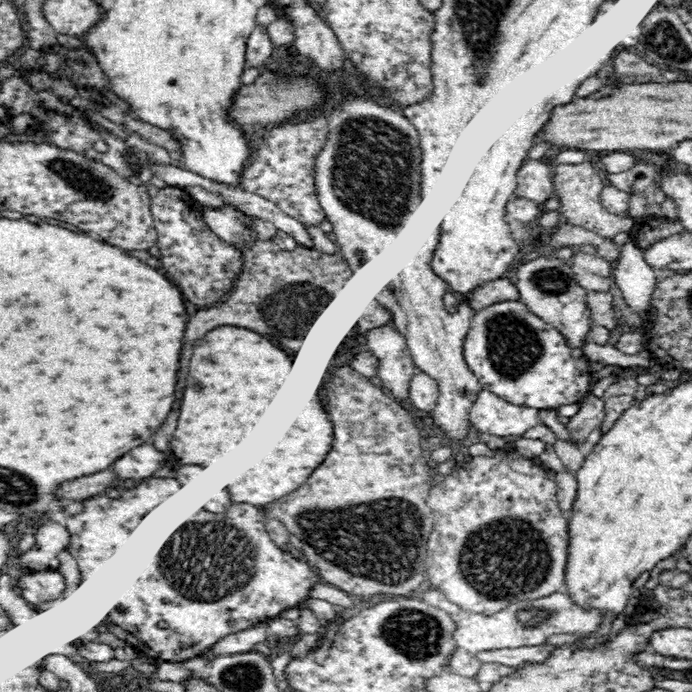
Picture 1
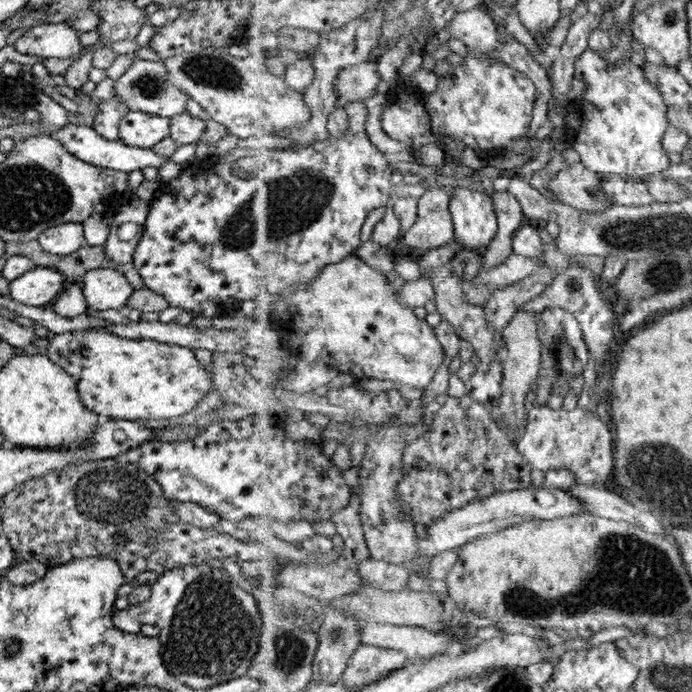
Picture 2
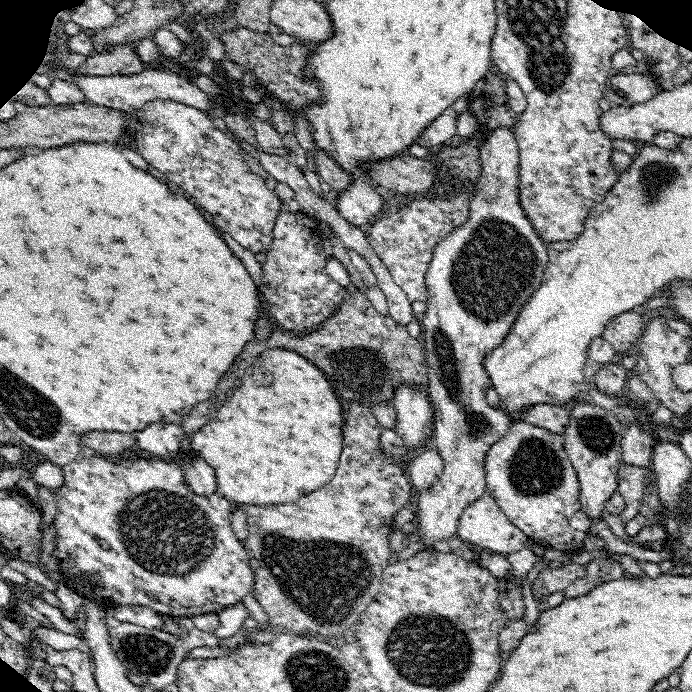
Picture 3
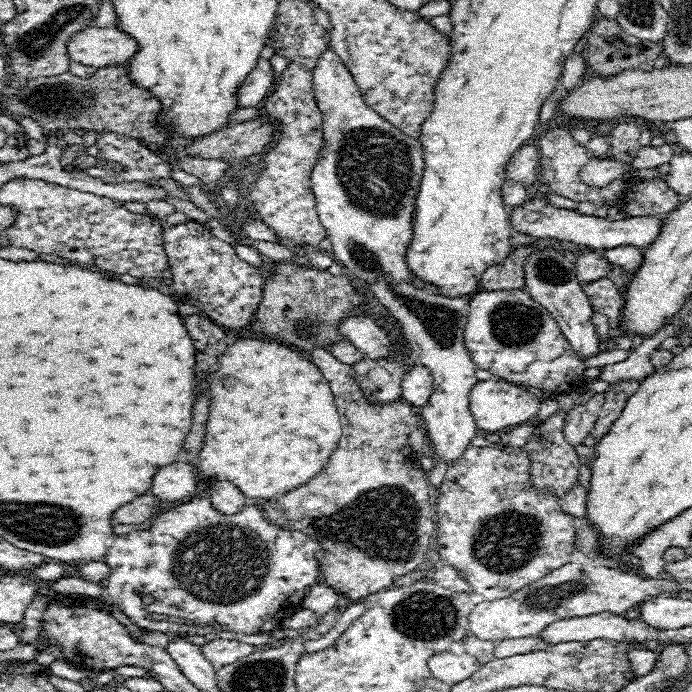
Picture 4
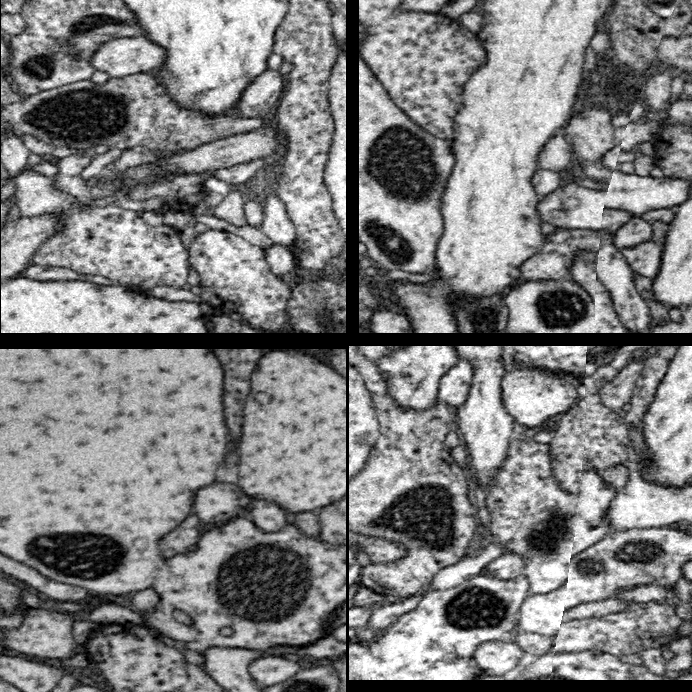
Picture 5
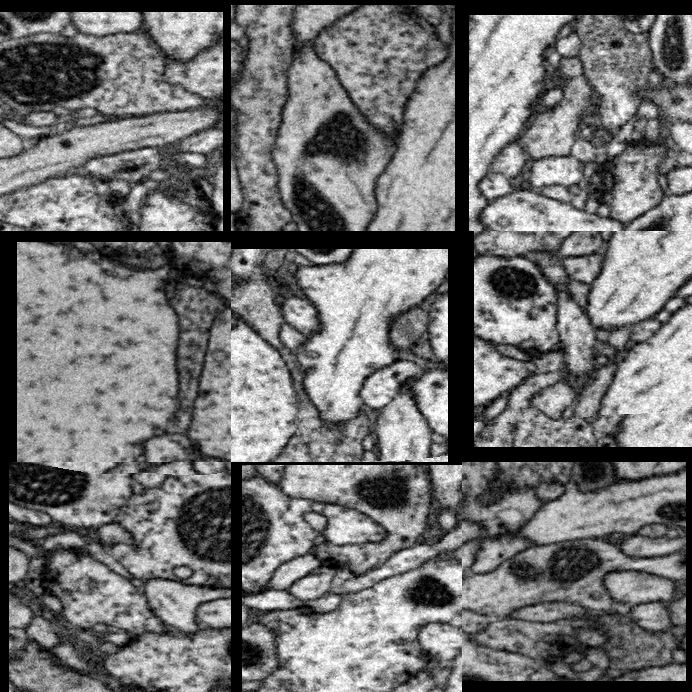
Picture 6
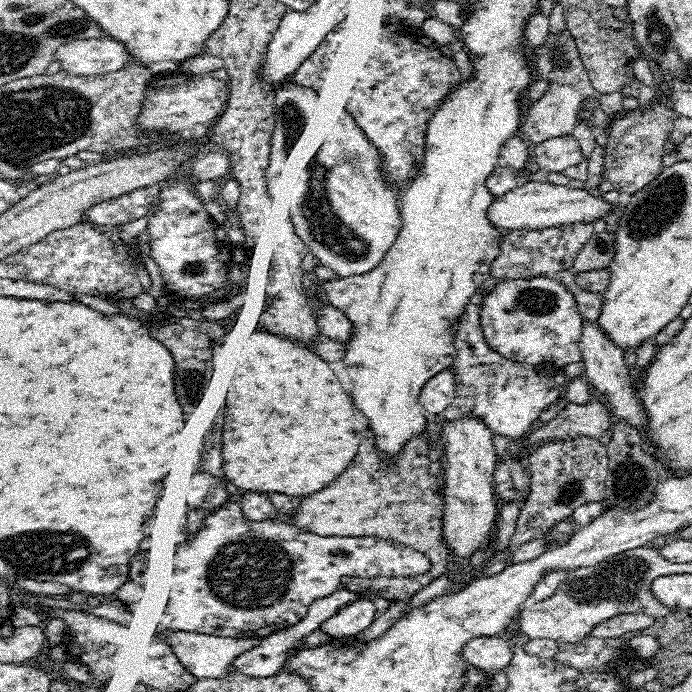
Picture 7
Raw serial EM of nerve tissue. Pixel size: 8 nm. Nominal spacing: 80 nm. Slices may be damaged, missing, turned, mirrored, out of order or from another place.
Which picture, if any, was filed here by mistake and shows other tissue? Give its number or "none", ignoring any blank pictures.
2

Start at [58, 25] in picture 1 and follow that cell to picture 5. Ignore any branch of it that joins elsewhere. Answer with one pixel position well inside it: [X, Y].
[121, 57]

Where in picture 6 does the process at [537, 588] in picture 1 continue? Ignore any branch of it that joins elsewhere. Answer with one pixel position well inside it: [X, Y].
[501, 511]

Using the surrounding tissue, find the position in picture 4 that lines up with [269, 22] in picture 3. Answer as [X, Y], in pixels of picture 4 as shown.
[64, 68]

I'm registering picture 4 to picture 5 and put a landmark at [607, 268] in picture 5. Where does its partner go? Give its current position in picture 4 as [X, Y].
[562, 304]

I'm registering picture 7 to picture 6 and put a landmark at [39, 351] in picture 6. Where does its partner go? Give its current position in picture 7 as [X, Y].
[44, 406]

